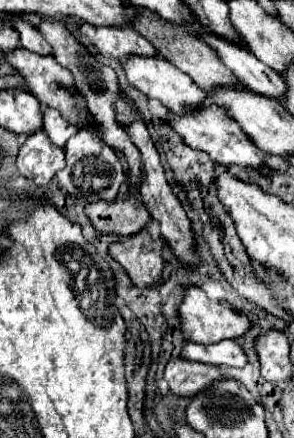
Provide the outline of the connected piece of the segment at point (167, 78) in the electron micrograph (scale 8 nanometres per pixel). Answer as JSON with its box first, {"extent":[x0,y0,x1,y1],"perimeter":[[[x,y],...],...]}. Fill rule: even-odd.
{"extent":[123,55,209,113],"perimeter":[[[129,55],[129,59],[123,61],[123,71],[127,75],[127,81],[133,87],[137,87],[147,97],[159,99],[173,113],[183,113],[185,109],[195,109],[195,107],[209,105],[209,101],[205,99],[207,97],[205,91],[201,91],[193,83],[193,79],[189,79],[189,75],[181,73],[177,67],[173,67],[173,63],[169,63],[161,55],[153,55],[153,57],[147,57],[147,55]]]}

